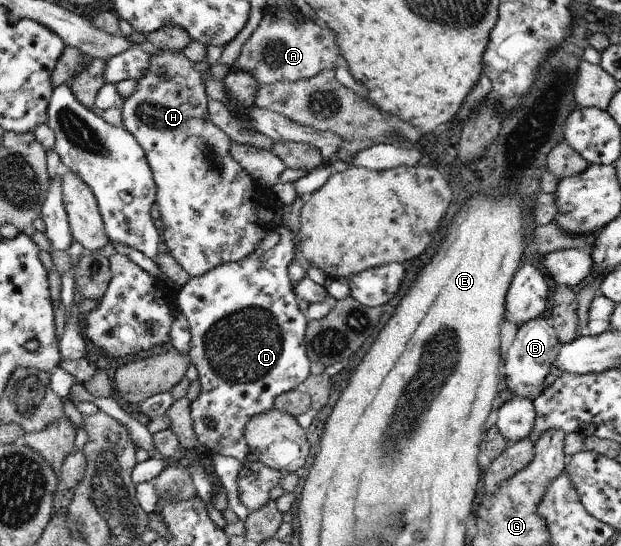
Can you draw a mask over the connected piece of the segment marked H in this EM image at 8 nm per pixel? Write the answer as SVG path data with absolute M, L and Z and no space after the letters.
M158 50L151 55L150 65L147 67L144 75L137 79L137 87L135 92L123 101L121 108L123 128L128 130L140 144L140 147L146 154L149 166L151 167L153 178L157 187L156 203L160 205L160 215L162 220L162 244L161 247L172 254L172 257L191 275L192 278L200 277L204 272L207 272L210 268L216 267L218 264L224 262L233 262L241 260L246 257L250 252L254 251L254 248L260 243L260 240L264 237L266 229L275 227L264 223L257 219L254 214L255 207L260 206L260 203L264 203L264 207L269 205L272 207L273 199L266 195L264 186L254 181L253 177L230 155L229 149L232 141L228 136L219 129L210 120L207 110L207 93L205 92L205 75L210 69L212 64L208 60L192 61L182 53L175 55L174 52Z

